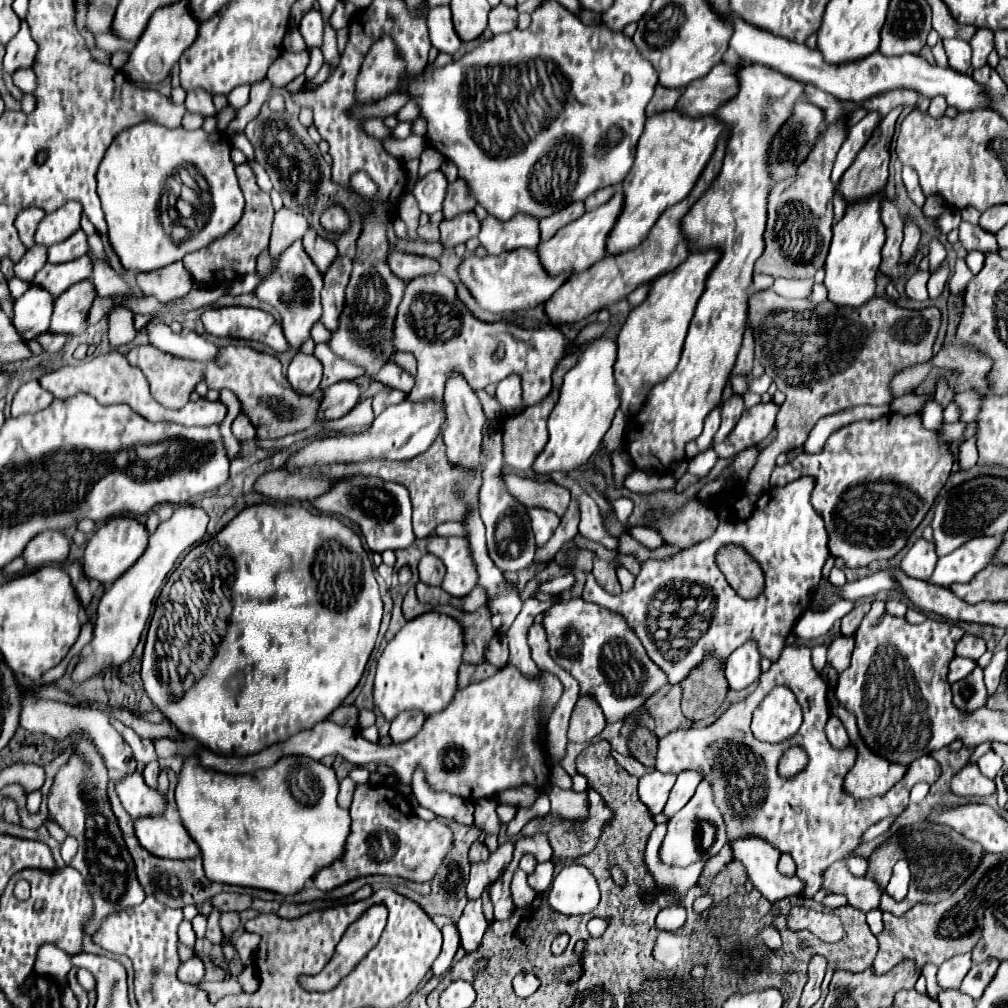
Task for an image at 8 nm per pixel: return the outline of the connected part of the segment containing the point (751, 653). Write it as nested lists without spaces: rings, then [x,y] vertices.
[[[745,643],[729,655],[725,677],[729,681],[729,689],[745,689],[761,675],[761,653],[757,651],[757,643]]]

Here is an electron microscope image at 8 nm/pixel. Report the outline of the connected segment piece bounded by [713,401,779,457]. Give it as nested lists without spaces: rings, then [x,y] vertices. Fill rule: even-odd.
[[[775,401],[759,403],[751,409],[747,409],[741,415],[735,429],[729,433],[729,437],[723,443],[719,443],[717,447],[713,445],[715,453],[719,457],[735,457],[739,451],[763,441],[775,427],[777,411],[779,411],[779,405]]]

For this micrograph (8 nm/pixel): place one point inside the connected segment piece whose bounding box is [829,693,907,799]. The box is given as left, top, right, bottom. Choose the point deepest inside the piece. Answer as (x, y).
(871, 776)

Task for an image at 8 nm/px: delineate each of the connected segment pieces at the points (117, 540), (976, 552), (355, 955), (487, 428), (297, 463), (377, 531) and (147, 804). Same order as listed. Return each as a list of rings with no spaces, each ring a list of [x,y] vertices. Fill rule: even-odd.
[[[113,517],[109,521],[105,521],[95,531],[95,535],[91,535],[87,541],[85,555],[83,555],[85,575],[99,583],[113,583],[143,555],[143,551],[147,547],[147,539],[149,539],[147,527],[133,517]]]
[[[973,537],[953,553],[941,557],[931,575],[931,583],[949,587],[951,583],[967,583],[977,571],[989,565],[1001,537]]]
[[[373,905],[373,907],[369,907],[369,911],[363,911],[363,913],[359,915],[359,919],[355,919],[355,921],[347,927],[347,930],[335,948],[335,953],[331,957],[331,961],[325,965],[325,969],[314,976],[302,975],[299,977],[301,987],[305,987],[305,989],[309,989],[309,991],[329,991],[329,989],[337,987],[337,983],[339,983],[345,975],[349,975],[349,971],[353,971],[353,967],[357,967],[357,963],[377,945],[377,939],[381,937],[385,923],[387,923],[387,911],[385,911],[385,907]]]
[[[487,419],[485,422],[481,446],[487,459],[484,461],[485,469],[483,469],[479,513],[487,527],[487,551],[489,551],[489,557],[493,559],[493,563],[501,571],[519,571],[519,569],[531,565],[537,547],[535,547],[533,531],[529,527],[529,515],[527,515],[529,507],[525,507],[523,503],[517,503],[517,499],[513,499],[513,495],[509,495],[509,491],[505,491],[505,481],[501,479],[501,471],[503,471],[502,435],[501,429],[494,419]]]
[[[403,401],[399,405],[387,407],[379,417],[375,417],[373,425],[367,431],[359,433],[341,433],[333,437],[315,439],[307,443],[303,449],[295,451],[287,465],[291,467],[323,467],[333,463],[363,463],[369,459],[389,459],[389,461],[403,461],[415,455],[421,455],[429,449],[435,441],[437,433],[445,423],[445,405],[435,401],[425,403],[409,403]]]
[[[355,475],[349,479],[341,479],[333,485],[329,495],[321,495],[313,505],[321,511],[339,513],[353,523],[357,523],[365,535],[365,541],[371,551],[385,551],[385,549],[407,549],[411,543],[415,543],[413,527],[411,527],[411,499],[409,491],[401,487],[399,483],[387,483],[379,477],[363,477]]]
[[[141,773],[129,775],[123,781],[115,785],[117,795],[125,807],[125,811],[133,819],[143,819],[143,817],[157,817],[165,815],[169,811],[169,801],[167,797],[153,787],[147,787]]]

